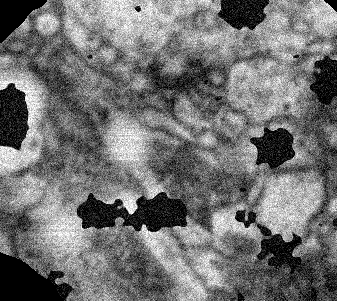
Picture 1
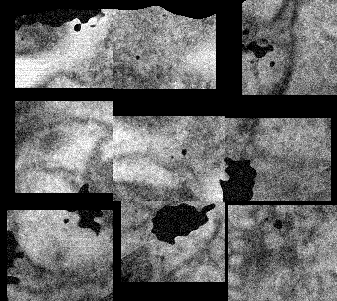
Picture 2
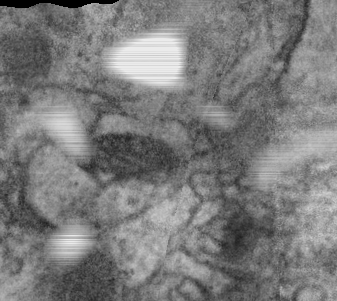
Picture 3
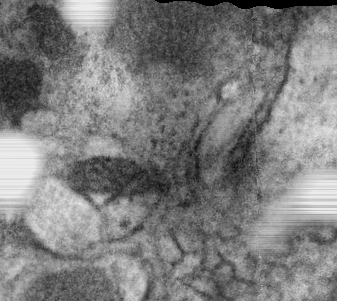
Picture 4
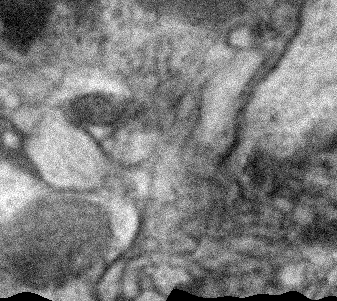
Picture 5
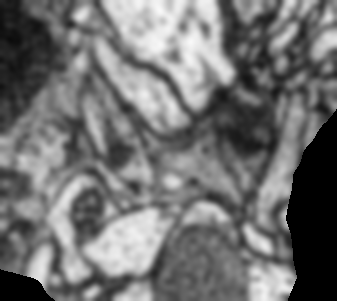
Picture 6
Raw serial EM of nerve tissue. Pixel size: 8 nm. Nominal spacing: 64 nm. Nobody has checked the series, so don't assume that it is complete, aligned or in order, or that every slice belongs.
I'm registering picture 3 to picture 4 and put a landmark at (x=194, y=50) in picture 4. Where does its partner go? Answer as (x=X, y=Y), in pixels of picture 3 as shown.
(x=203, y=28)

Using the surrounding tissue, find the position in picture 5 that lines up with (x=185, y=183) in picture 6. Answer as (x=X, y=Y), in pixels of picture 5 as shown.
(x=145, y=192)

